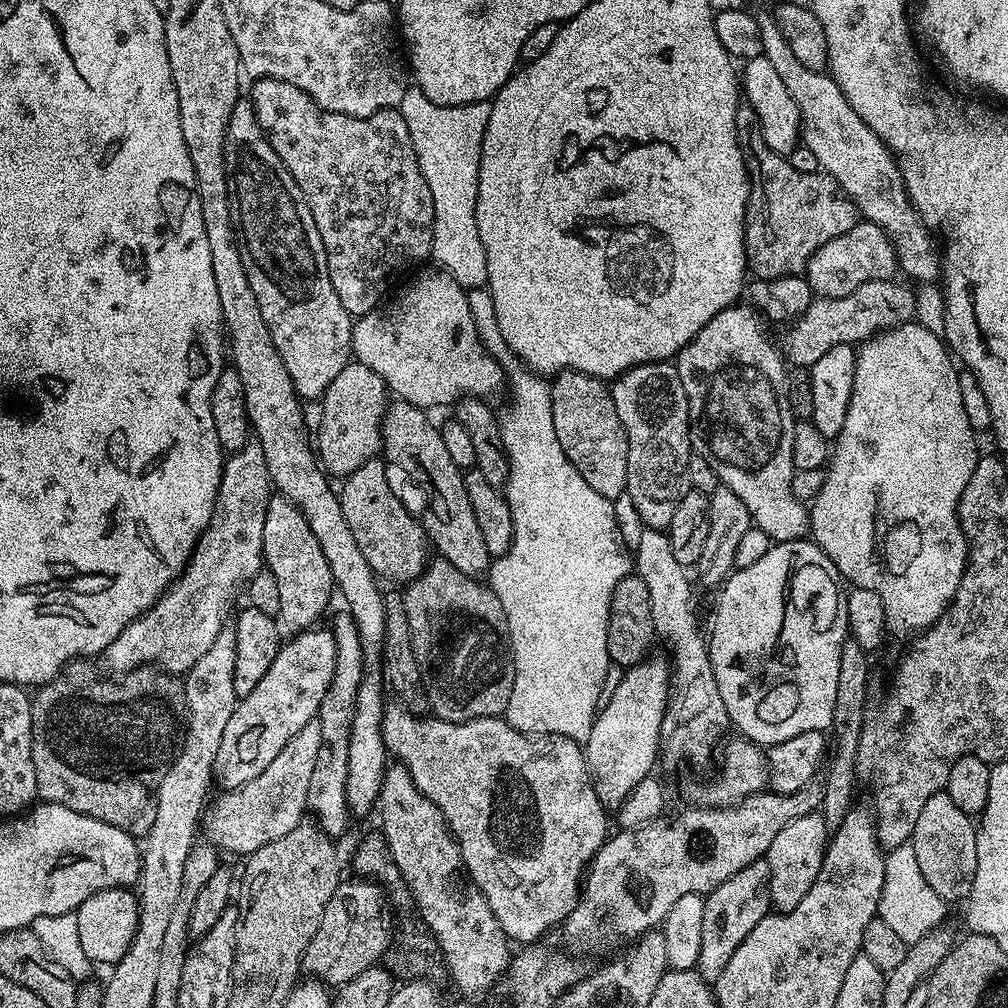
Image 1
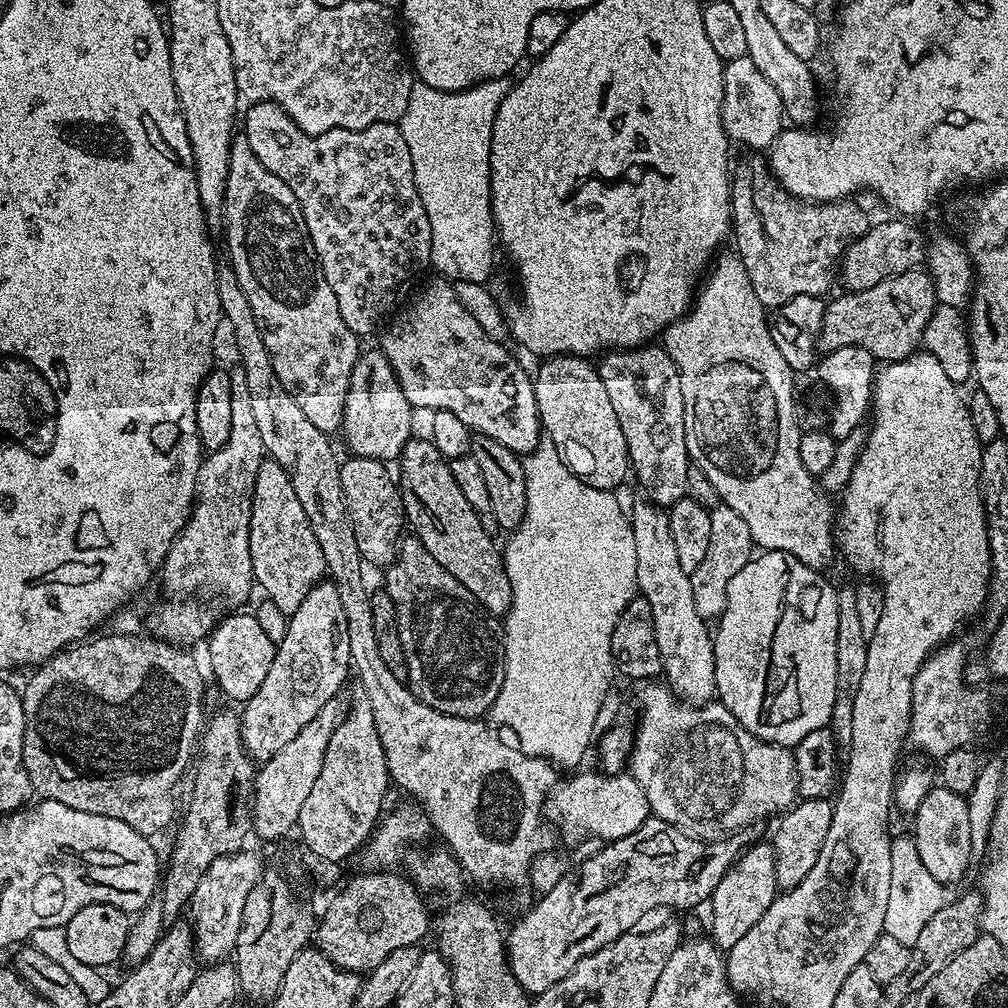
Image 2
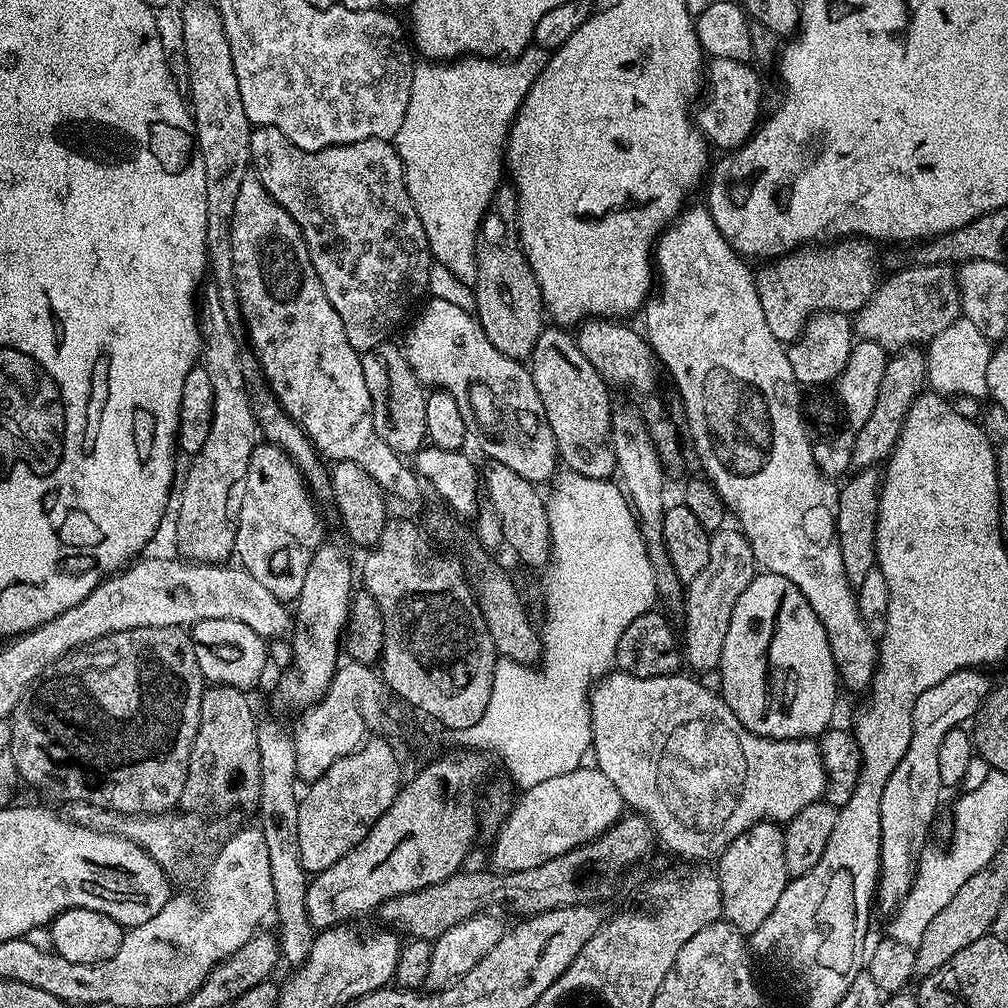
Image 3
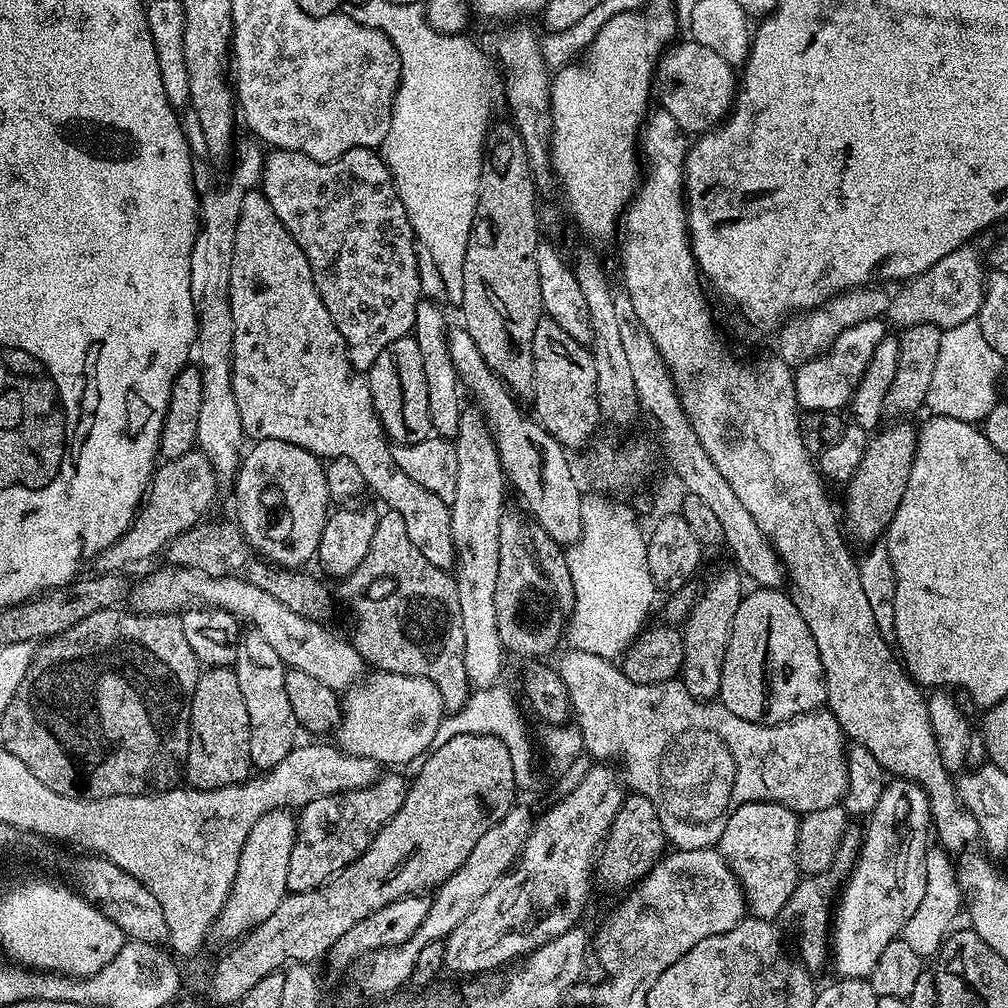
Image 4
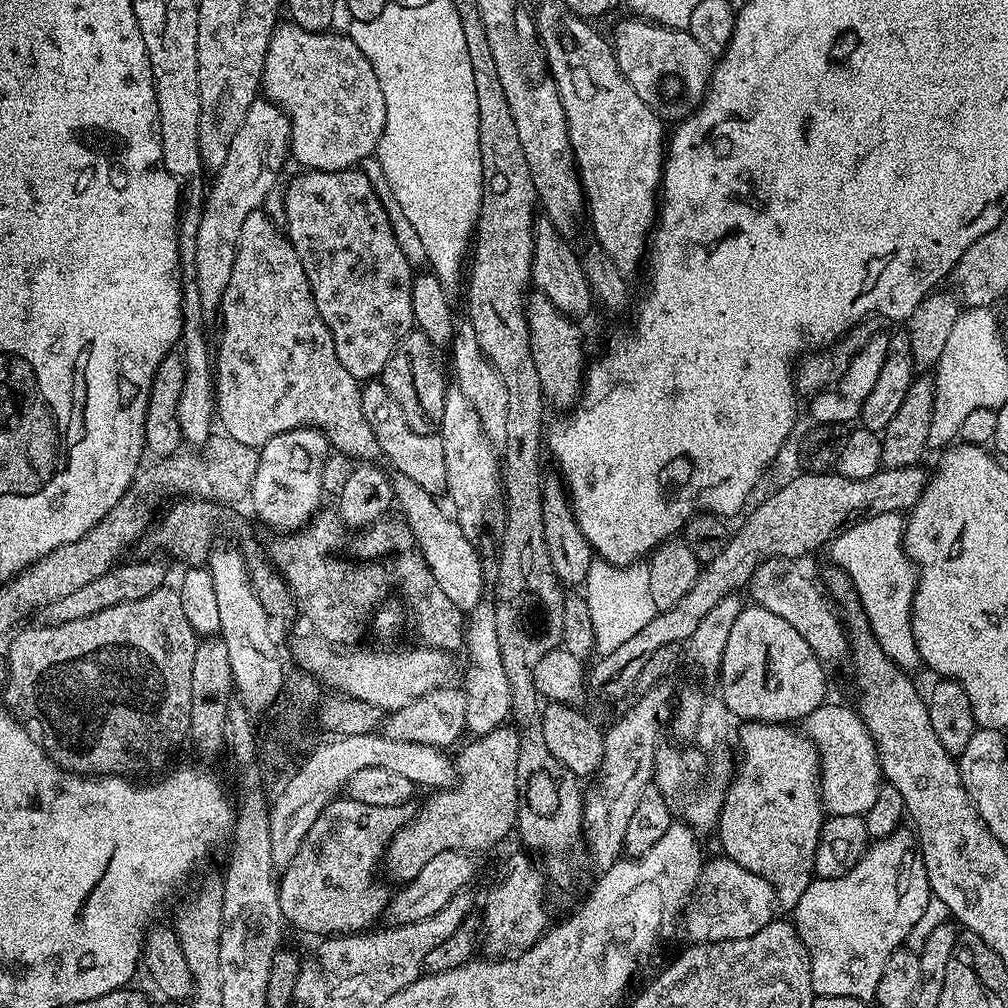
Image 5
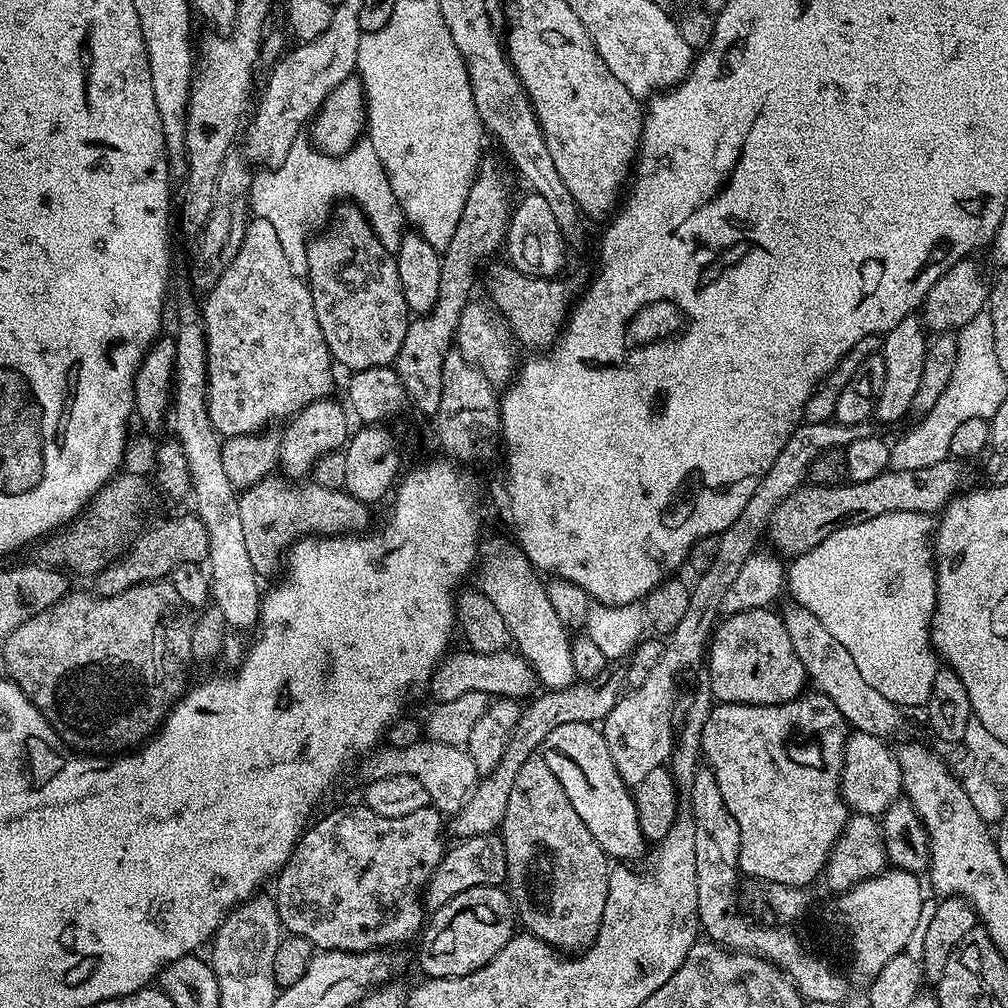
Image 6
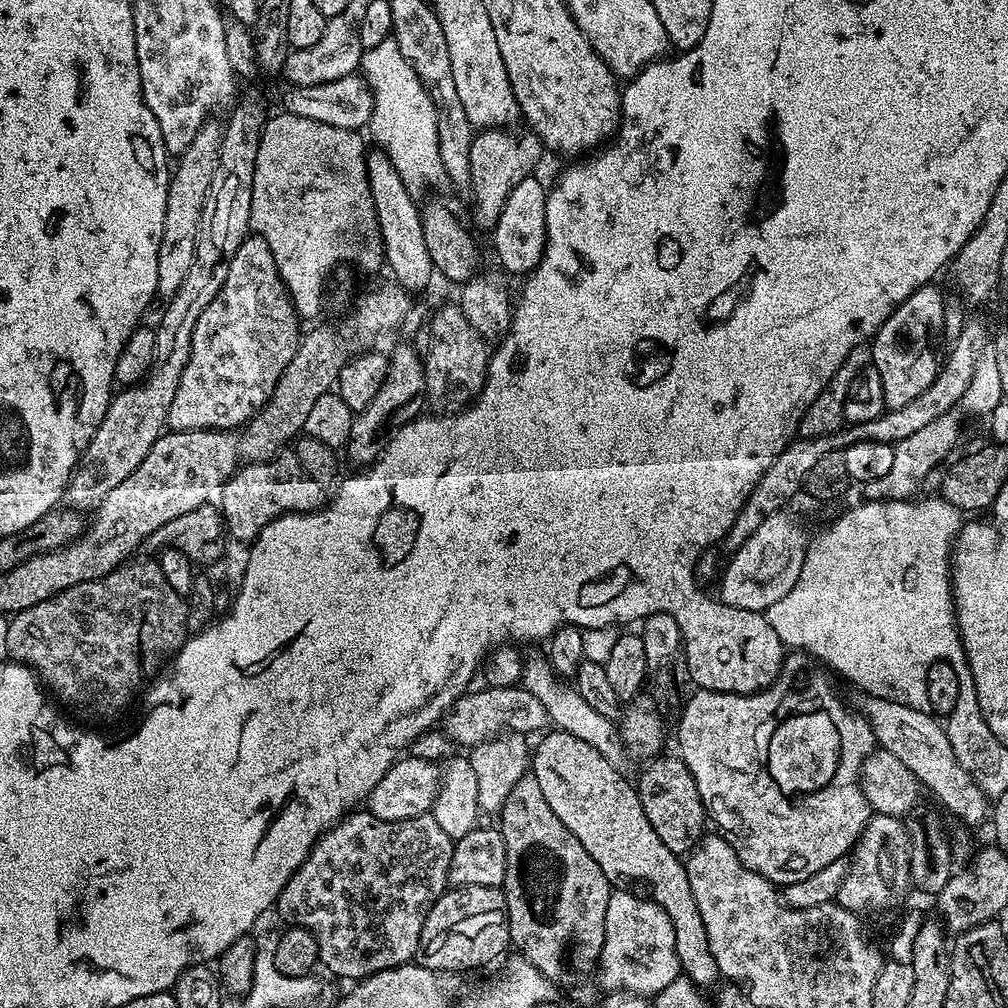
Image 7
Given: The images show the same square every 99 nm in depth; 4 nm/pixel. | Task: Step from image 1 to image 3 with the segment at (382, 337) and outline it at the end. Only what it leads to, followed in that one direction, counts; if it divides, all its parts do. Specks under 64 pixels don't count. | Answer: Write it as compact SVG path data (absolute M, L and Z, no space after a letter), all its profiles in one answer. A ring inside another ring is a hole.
M429 299L428 305L420 312L420 317L412 324L412 329L408 332L408 337L402 340L404 356L408 359L410 370L414 370L414 374L420 379L420 383L432 390L441 392L449 392L454 398L454 402L458 402L458 410L462 410L462 422L466 422L469 433L473 437L480 439L480 444L484 447L484 452L488 455L489 461L501 464L502 466L510 466L510 470L515 470L517 474L522 474L522 478L526 478L530 483L540 486L542 482L551 481L558 472L558 453L556 451L556 439L554 438L554 430L550 430L550 422L546 422L546 410L542 410L542 398L538 394L538 390L534 386L534 378L531 371L521 361L510 358L506 354L502 354L502 350L498 350L498 346L494 346L494 342L490 342L490 338L486 338L486 334L482 330L480 321L475 315L466 310L461 310L459 306L453 306L451 302L442 302L441 300Z

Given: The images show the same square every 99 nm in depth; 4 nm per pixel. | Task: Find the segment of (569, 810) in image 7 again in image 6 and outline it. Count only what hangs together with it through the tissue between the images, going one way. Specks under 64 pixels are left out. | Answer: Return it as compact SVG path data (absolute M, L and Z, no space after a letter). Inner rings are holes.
M562 722L562 726L554 726L554 730L546 734L542 755L554 778L558 778L558 782L562 784L562 790L566 790L566 798L570 798L570 806L574 806L574 814L578 814L578 818L586 822L586 830L594 834L594 842L602 846L604 855L616 862L636 862L632 860L638 859L646 847L644 835L638 826L636 798L633 789L618 774L614 758L610 758L610 746L606 746L603 731L596 724Z

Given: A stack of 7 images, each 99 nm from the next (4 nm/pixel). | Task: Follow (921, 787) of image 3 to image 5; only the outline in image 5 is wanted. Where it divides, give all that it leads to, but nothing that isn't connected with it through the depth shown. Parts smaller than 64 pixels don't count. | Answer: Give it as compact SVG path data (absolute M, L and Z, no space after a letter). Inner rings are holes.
M908 828L873 841L863 858L846 875L838 879L815 877L792 909L792 923L800 941L810 954L811 988L813 995L824 997L854 997L865 1002L876 997L879 979L890 954L908 939L915 922L932 899L925 864L916 851L915 833Z

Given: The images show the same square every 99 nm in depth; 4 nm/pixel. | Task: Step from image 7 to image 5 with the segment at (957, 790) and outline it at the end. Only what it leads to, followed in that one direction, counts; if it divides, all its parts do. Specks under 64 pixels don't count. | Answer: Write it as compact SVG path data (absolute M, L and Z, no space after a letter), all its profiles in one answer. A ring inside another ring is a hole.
M770 556L767 560L761 560L752 571L751 592L759 607L770 610L770 614L778 614L778 618L790 622L790 626L802 634L806 646L810 646L821 664L831 666L849 655L850 642L846 637L846 628L844 632L823 590L816 585L816 564L812 558L791 560L785 556Z

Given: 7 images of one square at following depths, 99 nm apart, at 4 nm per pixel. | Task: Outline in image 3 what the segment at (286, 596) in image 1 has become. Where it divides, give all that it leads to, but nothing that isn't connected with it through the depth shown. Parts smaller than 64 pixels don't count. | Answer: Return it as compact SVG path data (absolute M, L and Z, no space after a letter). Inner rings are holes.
M257 443L246 474L246 494L242 497L234 556L240 559L237 560L239 567L254 574L255 580L266 586L274 598L285 602L300 599L306 570L310 570L310 558L314 558L322 543L316 507L317 501L296 463L278 445Z

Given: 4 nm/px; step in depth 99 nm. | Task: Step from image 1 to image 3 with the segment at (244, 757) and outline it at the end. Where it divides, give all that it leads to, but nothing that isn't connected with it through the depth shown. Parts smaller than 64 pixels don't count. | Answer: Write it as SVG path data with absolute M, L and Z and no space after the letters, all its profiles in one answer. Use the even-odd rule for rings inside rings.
M321 543L314 558L310 558L310 570L306 570L306 582L302 582L300 599L294 608L296 640L291 641L289 672L280 680L282 703L307 710L327 692L341 659L340 652L342 656L342 637L348 626L348 606L353 592L352 560L347 550L340 544Z

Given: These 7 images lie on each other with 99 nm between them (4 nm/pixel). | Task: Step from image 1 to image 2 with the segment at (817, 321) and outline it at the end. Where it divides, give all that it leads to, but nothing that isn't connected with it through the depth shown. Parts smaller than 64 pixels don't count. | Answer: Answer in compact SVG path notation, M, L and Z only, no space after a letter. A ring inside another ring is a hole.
M924 270L898 274L894 278L886 278L886 282L878 282L878 286L870 286L870 290L845 291L843 295L837 300L827 301L818 341L819 351L825 353L842 350L842 346L862 346L862 350L870 350L870 354L877 362L904 360L917 351L921 347L924 331L938 303L934 282Z

